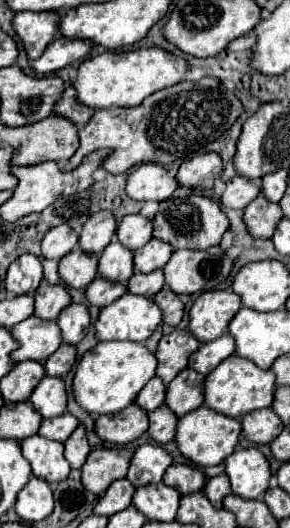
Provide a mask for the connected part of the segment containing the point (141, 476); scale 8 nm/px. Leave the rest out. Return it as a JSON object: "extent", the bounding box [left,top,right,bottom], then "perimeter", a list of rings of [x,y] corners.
{"extent":[126,445,172,487],"perimeter":[[[140,445],[132,459],[126,479],[134,487],[142,485],[156,485],[162,481],[164,471],[172,465],[172,457],[160,445]]]}

